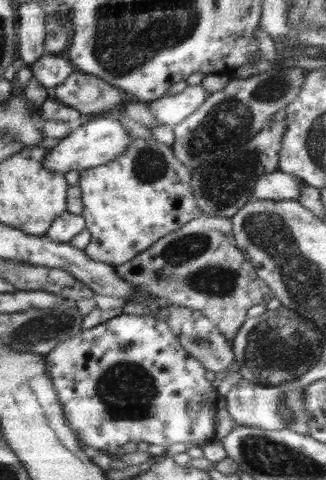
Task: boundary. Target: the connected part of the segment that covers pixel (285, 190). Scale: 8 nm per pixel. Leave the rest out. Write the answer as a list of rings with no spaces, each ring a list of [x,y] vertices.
[[[276,170],[256,180],[250,198],[251,200],[296,200],[302,188],[304,188],[304,181],[300,177]]]

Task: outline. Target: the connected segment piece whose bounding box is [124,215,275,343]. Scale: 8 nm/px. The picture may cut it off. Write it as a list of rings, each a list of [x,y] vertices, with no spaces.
[[[202,215],[186,223],[180,230],[160,238],[150,248],[128,260],[124,279],[134,286],[144,287],[152,295],[162,297],[170,303],[203,311],[230,343],[233,343],[238,330],[246,320],[248,309],[256,304],[268,304],[275,297],[266,282],[258,278],[255,268],[246,262],[244,254],[236,244],[232,223],[226,217]]]

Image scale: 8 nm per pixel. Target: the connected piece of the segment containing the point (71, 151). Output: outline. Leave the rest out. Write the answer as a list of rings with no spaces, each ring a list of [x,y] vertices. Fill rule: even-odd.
[[[94,117],[85,124],[76,124],[72,133],[58,140],[54,148],[50,148],[42,163],[46,169],[62,174],[71,170],[83,171],[116,160],[120,154],[124,154],[132,139],[118,118]]]

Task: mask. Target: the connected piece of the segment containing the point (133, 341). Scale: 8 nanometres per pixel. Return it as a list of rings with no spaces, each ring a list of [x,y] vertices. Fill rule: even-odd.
[[[152,314],[115,316],[58,344],[45,360],[65,409],[66,424],[93,450],[115,451],[131,440],[165,448],[179,442],[203,447],[215,439],[214,416],[220,399],[216,388],[206,380],[204,366],[182,348],[166,321]]]

